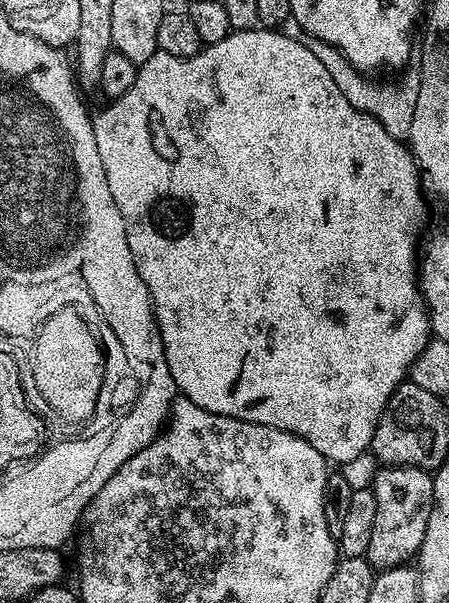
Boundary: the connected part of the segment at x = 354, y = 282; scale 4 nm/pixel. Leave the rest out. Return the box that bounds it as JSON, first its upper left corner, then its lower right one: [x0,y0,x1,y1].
[92,29,431,465]

